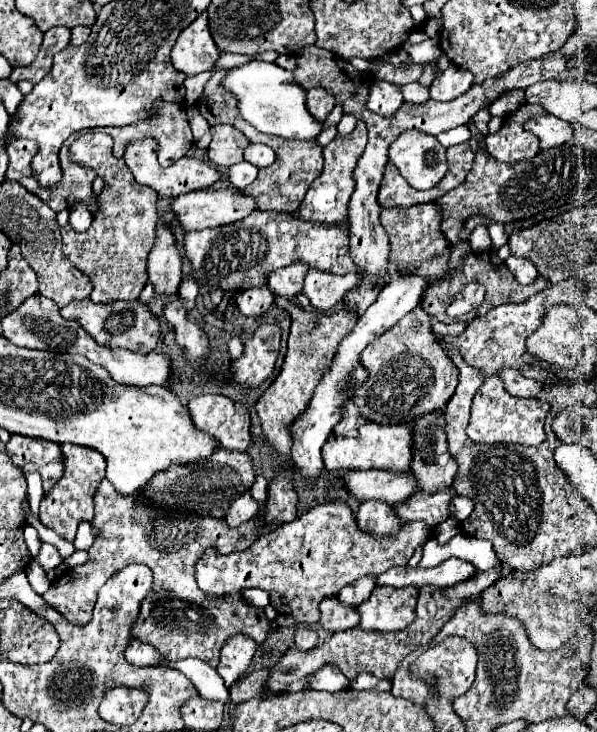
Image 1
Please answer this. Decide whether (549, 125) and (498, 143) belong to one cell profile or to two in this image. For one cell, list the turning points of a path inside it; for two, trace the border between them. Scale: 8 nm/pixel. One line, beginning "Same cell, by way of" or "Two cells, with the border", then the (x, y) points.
Two cells, with the border (540, 151), (540, 143), (538, 141), (538, 138), (532, 132), (529, 132), (527, 129), (524, 129), (524, 125), (531, 118), (546, 113)

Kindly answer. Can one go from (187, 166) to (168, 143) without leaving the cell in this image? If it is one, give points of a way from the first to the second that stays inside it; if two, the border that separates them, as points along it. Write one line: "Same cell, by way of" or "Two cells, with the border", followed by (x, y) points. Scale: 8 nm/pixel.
Two cells, with the border (124, 157), (128, 143), (143, 138), (154, 138), (158, 142), (158, 161), (162, 167), (170, 166), (180, 158), (183, 158), (183, 156), (186, 156)

